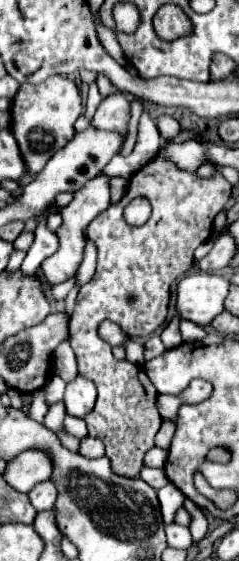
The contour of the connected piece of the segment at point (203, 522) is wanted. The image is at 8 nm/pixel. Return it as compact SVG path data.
M185 500L185 506L187 506L187 512L189 512L189 516L191 516L189 530L191 530L191 534L193 534L193 540L199 542L199 540L203 540L205 534L207 534L207 518L205 518L203 510L197 508L191 500Z

